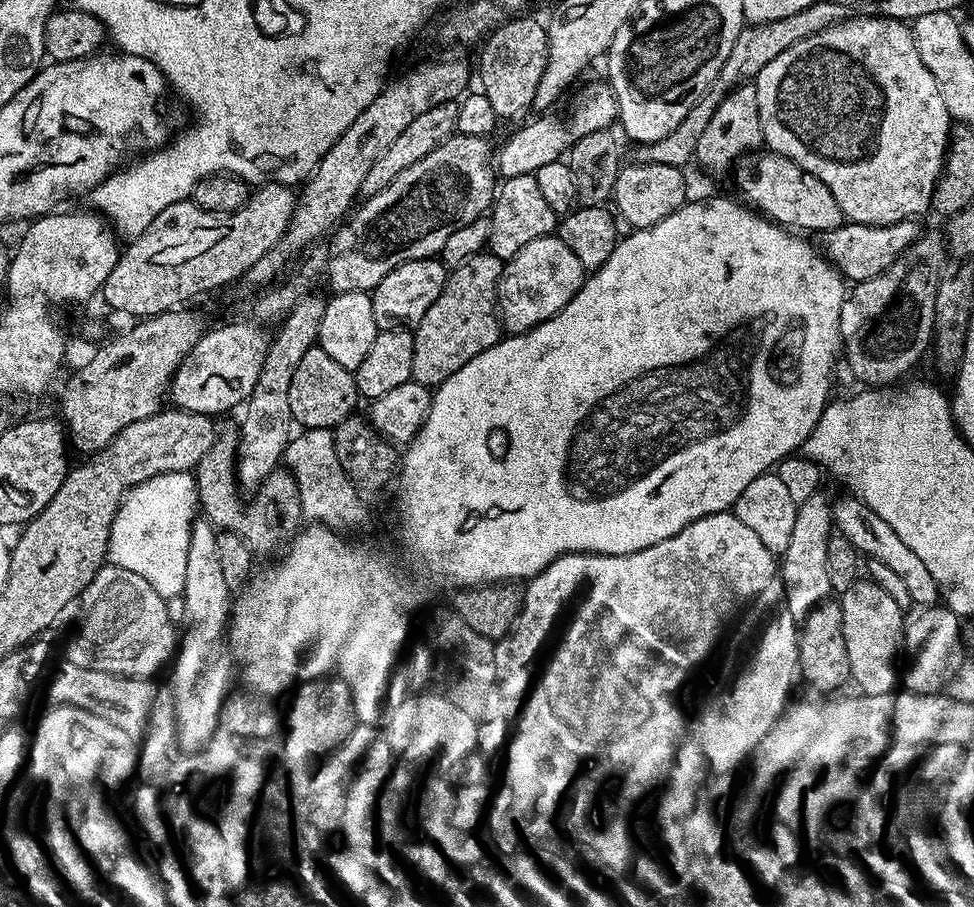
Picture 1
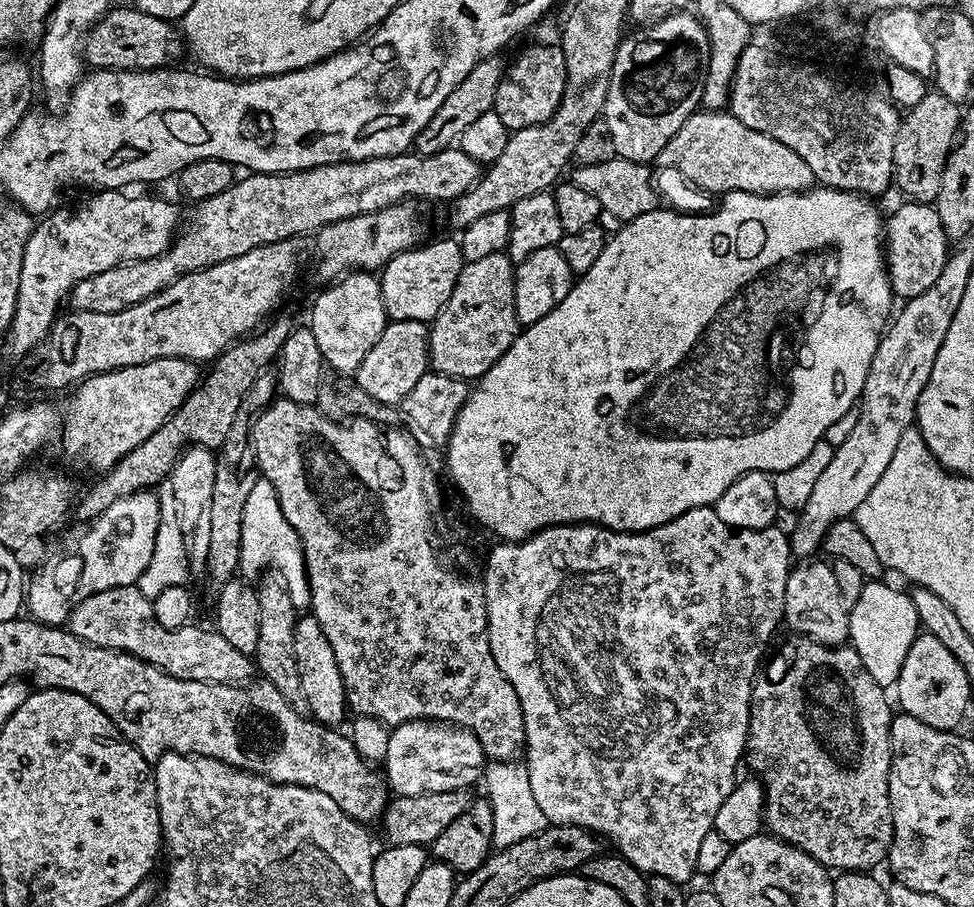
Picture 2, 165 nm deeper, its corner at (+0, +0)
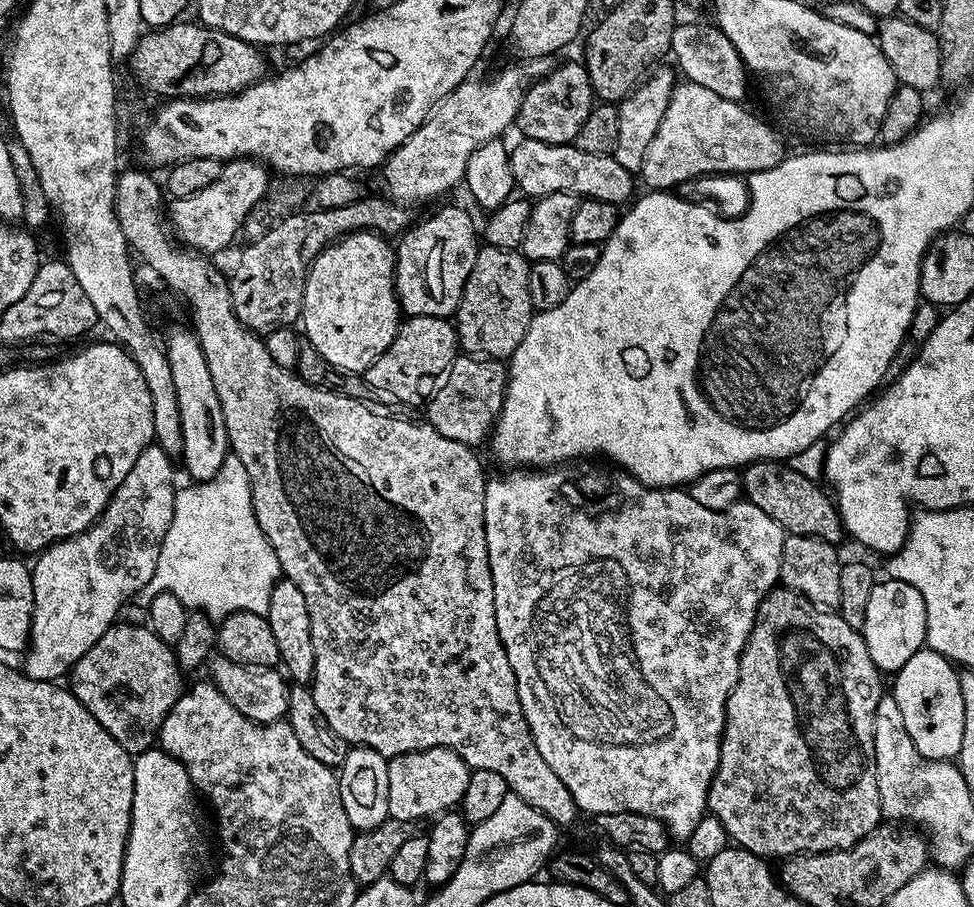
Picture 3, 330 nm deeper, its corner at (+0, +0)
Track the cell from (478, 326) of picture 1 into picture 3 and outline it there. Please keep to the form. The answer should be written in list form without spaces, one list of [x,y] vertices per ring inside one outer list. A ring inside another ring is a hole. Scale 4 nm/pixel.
[[[489,243],[477,247],[474,270],[470,270],[470,278],[466,278],[460,304],[454,313],[456,336],[460,339],[461,349],[469,356],[491,356],[493,360],[507,361],[514,350],[518,350],[518,342],[526,338],[526,330],[533,315],[534,309],[530,302],[530,262],[523,252],[514,248],[495,248]]]

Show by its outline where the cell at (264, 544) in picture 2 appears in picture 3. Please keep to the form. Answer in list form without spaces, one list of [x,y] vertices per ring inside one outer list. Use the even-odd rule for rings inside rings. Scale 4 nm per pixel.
[[[229,452],[214,478],[189,485],[177,489],[174,515],[154,575],[132,596],[131,605],[147,609],[154,597],[168,592],[190,610],[202,611],[217,622],[236,612],[267,615],[268,597],[282,573],[277,555],[254,514],[246,466]]]

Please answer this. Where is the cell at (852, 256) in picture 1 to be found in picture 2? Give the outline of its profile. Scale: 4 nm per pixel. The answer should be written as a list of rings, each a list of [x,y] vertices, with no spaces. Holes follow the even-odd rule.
[[[904,202],[884,225],[884,251],[888,265],[888,281],[901,301],[918,298],[942,274],[950,251],[946,230],[942,230],[935,207],[928,202]]]

